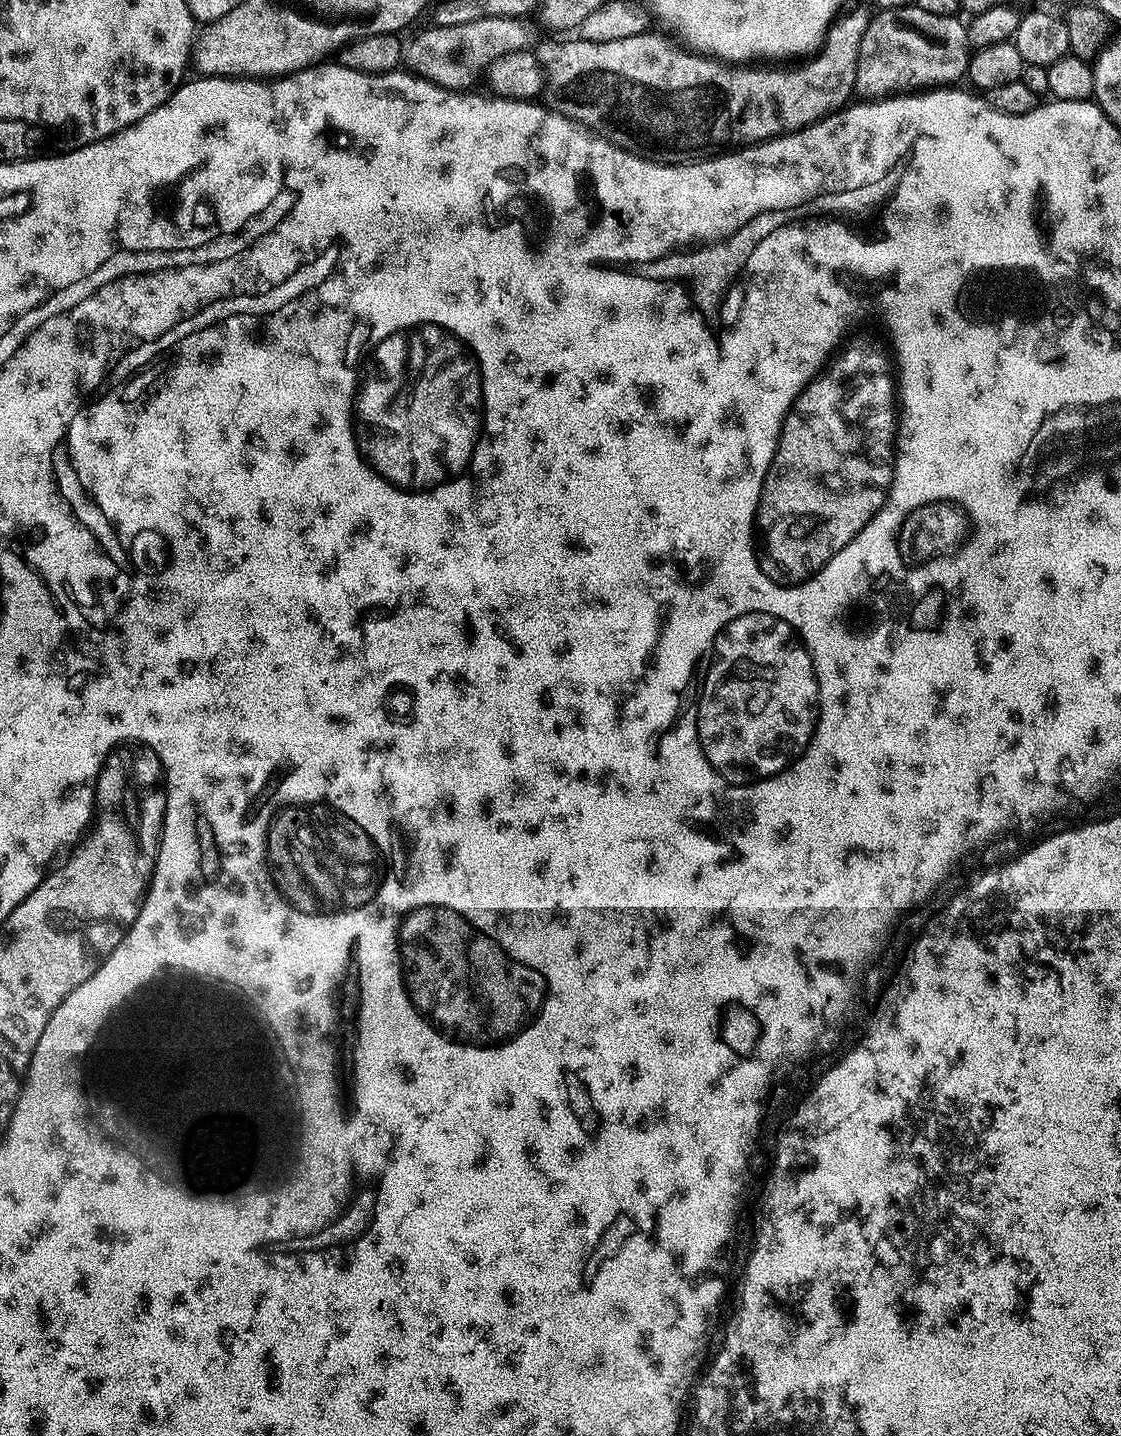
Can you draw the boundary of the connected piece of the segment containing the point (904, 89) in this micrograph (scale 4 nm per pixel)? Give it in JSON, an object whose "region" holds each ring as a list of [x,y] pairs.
{"region":[[[915,6],[906,8],[886,8],[877,11],[875,15],[868,21],[868,29],[862,38],[862,46],[860,47],[860,57],[858,58],[858,68],[856,70],[856,86],[854,89],[857,97],[863,98],[865,101],[882,100],[885,98],[895,97],[897,94],[916,94],[921,90],[935,90],[941,86],[952,86],[957,82],[963,81],[968,71],[968,57],[970,55],[970,45],[968,43],[968,32],[965,21],[960,21],[959,15],[942,16],[940,14],[930,14],[927,10]]]}

